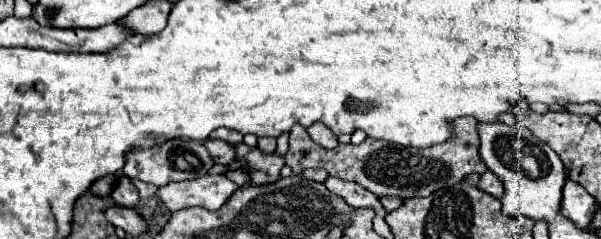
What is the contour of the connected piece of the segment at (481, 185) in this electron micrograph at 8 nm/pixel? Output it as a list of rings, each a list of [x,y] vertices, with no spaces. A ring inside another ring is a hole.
[[[485,171],[485,173],[481,175],[481,179],[477,181],[477,189],[485,191],[485,193],[497,197],[497,199],[503,197],[503,185],[499,183],[499,179],[497,179],[491,171]]]

